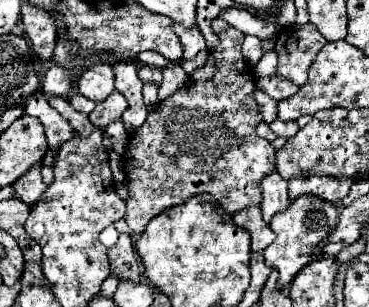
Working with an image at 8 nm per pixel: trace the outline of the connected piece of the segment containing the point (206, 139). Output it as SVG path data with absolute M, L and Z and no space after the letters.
M222 18L212 22L212 30L220 34L220 46L210 52L206 66L198 70L198 76L190 76L174 96L160 102L144 126L130 136L124 154L130 190L124 220L136 234L142 234L158 212L184 204L196 194L212 194L230 216L258 206L260 180L276 164L272 144L256 136L262 114L254 100L252 70L242 56L244 34Z

